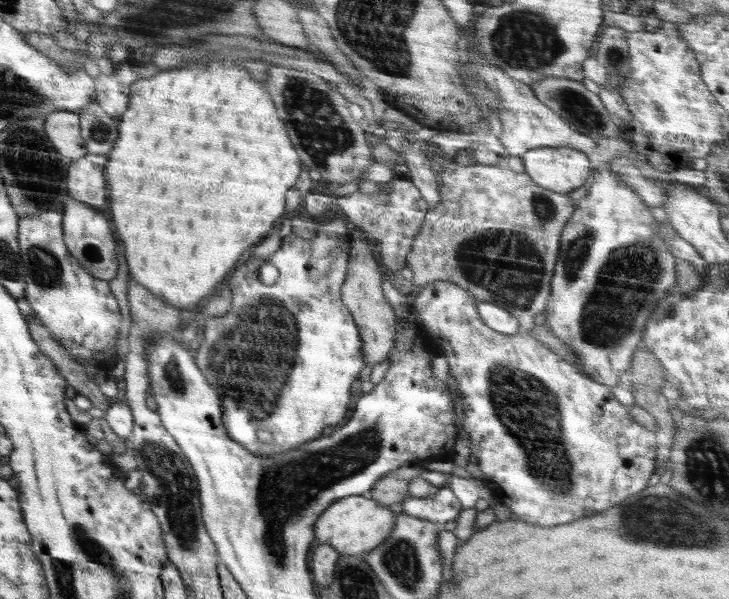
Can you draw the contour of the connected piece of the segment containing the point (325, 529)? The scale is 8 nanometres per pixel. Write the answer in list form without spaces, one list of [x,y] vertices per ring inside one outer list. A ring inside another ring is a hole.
[[[352,495],[332,503],[316,520],[314,536],[318,543],[330,543],[340,555],[357,555],[380,546],[396,526],[396,512],[366,495]]]

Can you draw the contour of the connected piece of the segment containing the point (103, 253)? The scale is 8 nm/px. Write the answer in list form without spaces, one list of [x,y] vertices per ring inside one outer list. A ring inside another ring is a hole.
[[[67,199],[62,216],[62,232],[66,248],[87,274],[102,281],[116,278],[119,263],[114,228],[100,210],[78,200]]]

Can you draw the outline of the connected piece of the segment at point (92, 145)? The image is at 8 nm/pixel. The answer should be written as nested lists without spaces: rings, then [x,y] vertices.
[[[96,103],[79,110],[80,134],[88,154],[108,154],[118,136],[119,118],[114,118],[104,112]]]

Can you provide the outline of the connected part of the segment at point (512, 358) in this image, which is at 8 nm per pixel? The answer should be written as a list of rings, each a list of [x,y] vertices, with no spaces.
[[[436,280],[431,284],[426,284],[417,292],[417,296],[411,302],[418,318],[420,318],[420,329],[417,337],[425,341],[424,344],[429,347],[434,356],[442,355],[446,358],[449,375],[454,378],[454,386],[456,386],[457,393],[455,396],[462,397],[463,428],[470,442],[472,460],[478,464],[483,472],[484,482],[492,488],[492,497],[496,502],[502,502],[502,504],[510,507],[517,520],[528,524],[540,524],[540,526],[566,524],[566,522],[590,516],[594,512],[602,512],[602,510],[622,502],[625,498],[642,492],[648,486],[648,480],[654,473],[654,468],[656,468],[656,434],[654,431],[644,428],[638,422],[634,422],[628,408],[622,406],[614,398],[609,387],[595,381],[588,375],[584,375],[576,367],[576,364],[573,365],[564,361],[562,357],[551,351],[547,345],[538,341],[537,336],[534,334],[518,332],[514,335],[504,335],[491,330],[482,322],[480,315],[476,312],[477,301],[475,297],[469,294],[465,288],[460,288],[452,282]]]

